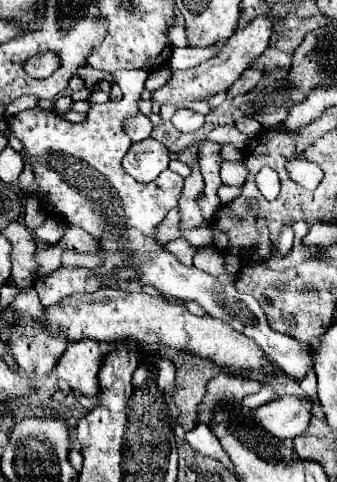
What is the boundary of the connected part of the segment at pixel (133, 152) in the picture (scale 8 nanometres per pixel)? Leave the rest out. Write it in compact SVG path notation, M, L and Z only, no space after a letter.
M146 138L130 146L122 166L138 182L152 182L160 172L168 168L168 160L168 148L154 138Z

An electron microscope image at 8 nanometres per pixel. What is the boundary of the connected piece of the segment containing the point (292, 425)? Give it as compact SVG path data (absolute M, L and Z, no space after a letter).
M296 396L272 400L254 410L254 420L276 438L296 438L308 426L312 418L312 402Z

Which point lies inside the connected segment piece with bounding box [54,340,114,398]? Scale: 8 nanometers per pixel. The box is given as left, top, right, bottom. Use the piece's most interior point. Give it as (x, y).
(79, 365)

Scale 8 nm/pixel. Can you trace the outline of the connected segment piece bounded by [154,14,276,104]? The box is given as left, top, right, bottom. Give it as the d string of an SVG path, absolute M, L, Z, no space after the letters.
M264 14L264 16L254 18L246 28L236 30L234 36L230 36L230 40L220 48L220 54L216 58L206 60L204 64L200 64L196 68L174 70L170 82L154 92L154 100L160 104L180 104L186 100L214 96L220 90L228 90L232 86L232 82L236 82L240 78L240 74L250 66L250 62L254 58L258 58L268 48L270 34L274 32L274 26L276 26L276 18L272 14Z

